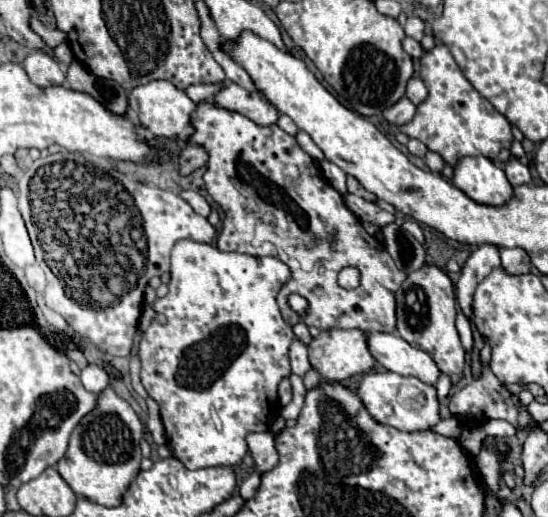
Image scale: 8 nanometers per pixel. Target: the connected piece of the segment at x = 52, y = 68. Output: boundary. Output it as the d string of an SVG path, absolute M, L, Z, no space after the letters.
M46 52L28 54L22 66L24 66L28 78L40 88L62 84L66 80L66 74L64 74L62 66L58 64L58 60Z

